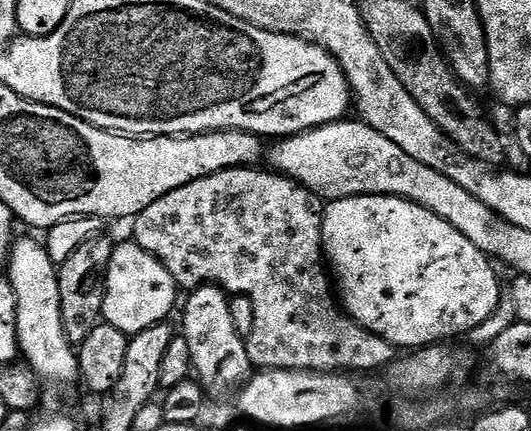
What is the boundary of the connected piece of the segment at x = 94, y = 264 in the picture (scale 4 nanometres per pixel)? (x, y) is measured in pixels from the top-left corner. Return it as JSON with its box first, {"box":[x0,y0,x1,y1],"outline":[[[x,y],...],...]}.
{"box":[57,237,114,345],"outline":[[[98,237],[89,239],[67,261],[59,265],[57,280],[59,281],[59,309],[63,317],[63,329],[69,342],[80,345],[95,329],[97,324],[102,322],[103,301],[105,300],[105,282],[107,281],[107,269],[111,265],[111,253],[113,252],[114,240]]]}

